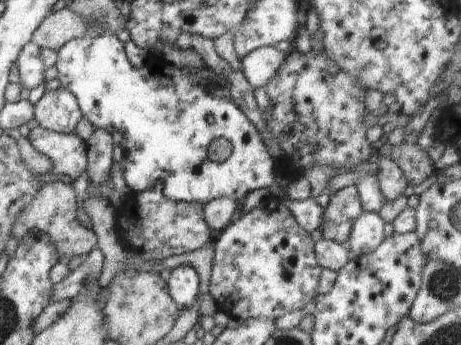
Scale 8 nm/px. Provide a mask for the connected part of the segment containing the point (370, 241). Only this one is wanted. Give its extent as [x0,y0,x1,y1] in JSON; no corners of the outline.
[348,210,385,257]

